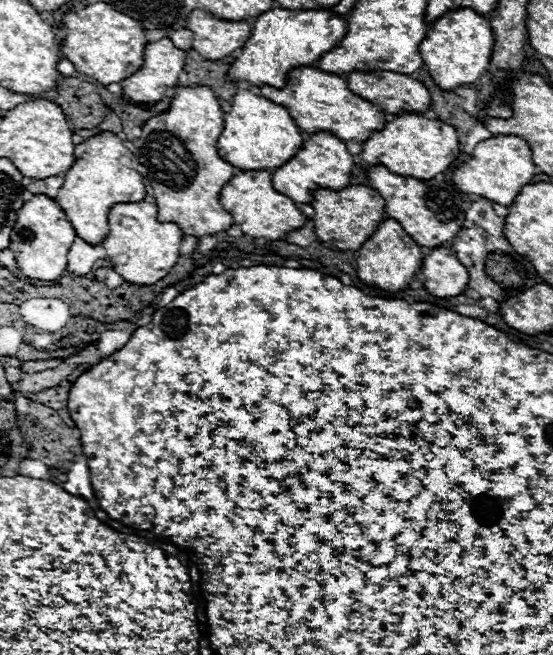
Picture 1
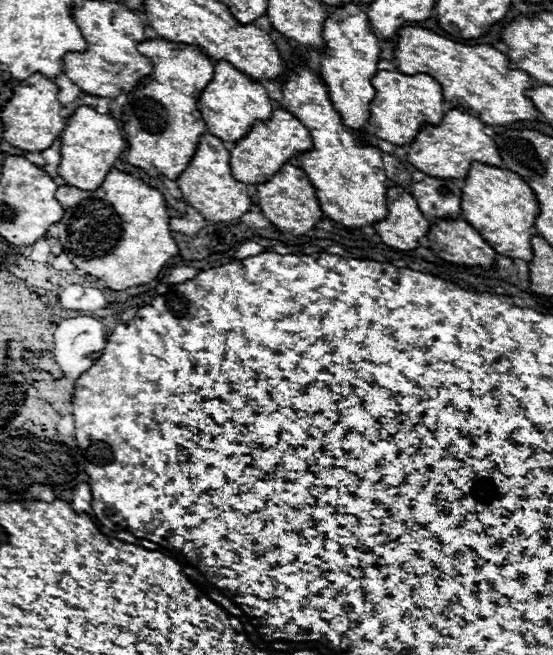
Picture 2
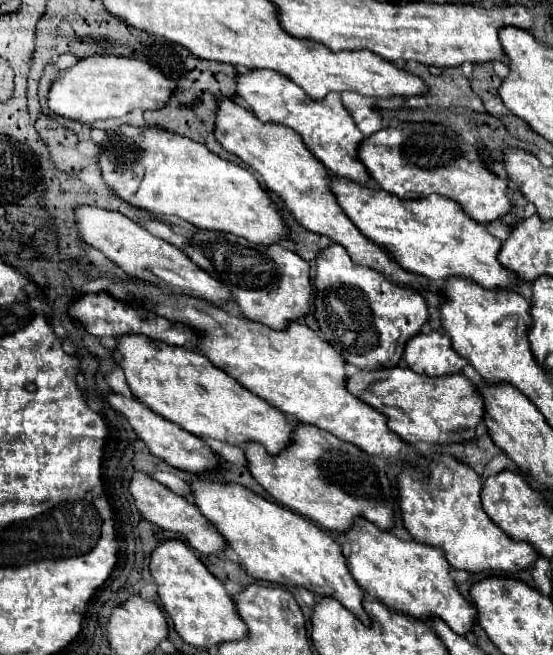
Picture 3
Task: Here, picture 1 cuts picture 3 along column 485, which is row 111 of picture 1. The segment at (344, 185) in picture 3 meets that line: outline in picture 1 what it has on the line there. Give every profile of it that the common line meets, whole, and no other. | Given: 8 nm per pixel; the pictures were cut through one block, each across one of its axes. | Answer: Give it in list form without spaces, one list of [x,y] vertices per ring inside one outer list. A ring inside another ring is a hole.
[[[238,90],[232,110],[224,114],[224,128],[218,136],[218,154],[240,170],[278,168],[300,150],[304,138],[284,106],[278,106],[250,90]]]

